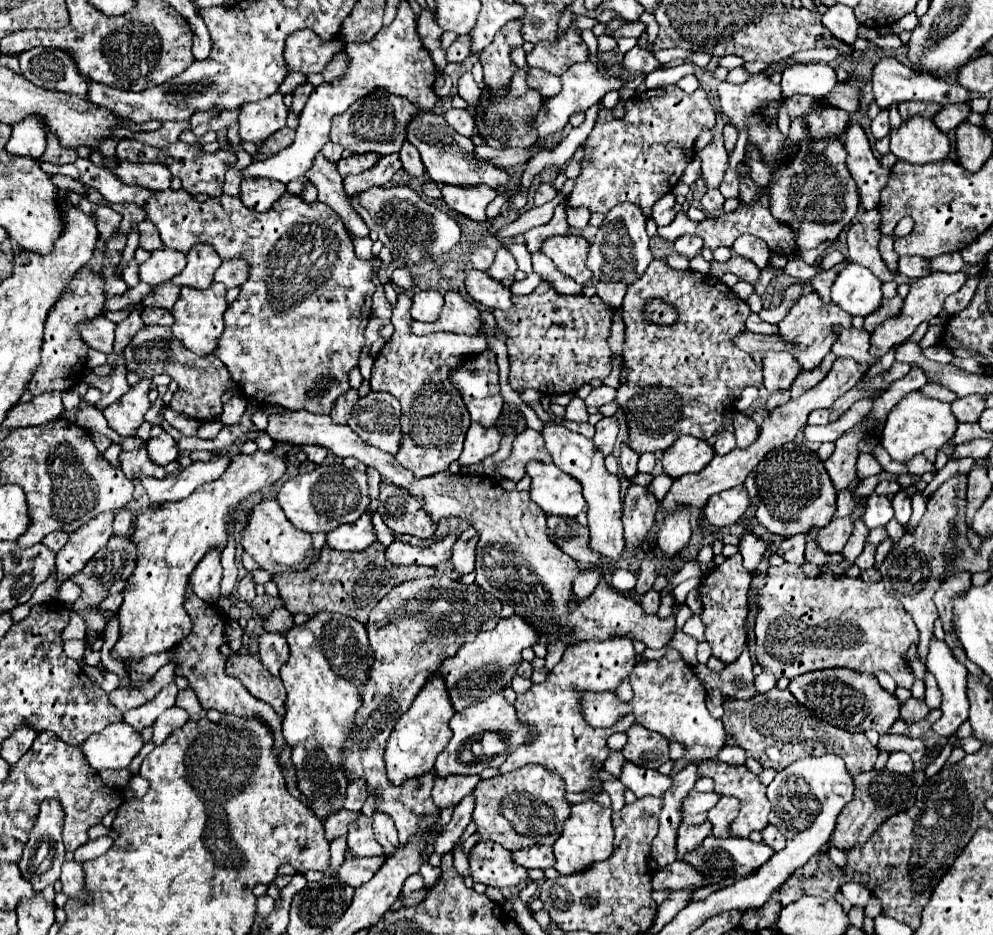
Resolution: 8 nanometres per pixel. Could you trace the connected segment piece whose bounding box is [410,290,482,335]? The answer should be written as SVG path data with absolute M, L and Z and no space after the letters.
M448 290L444 298L446 298L446 304L442 308L438 322L411 320L410 331L416 335L426 335L436 331L476 332L476 328L482 328L478 320L478 308L474 306L474 302L466 300L456 290Z

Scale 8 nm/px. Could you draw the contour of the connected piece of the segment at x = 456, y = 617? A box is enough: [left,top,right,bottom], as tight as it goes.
[344,576,502,844]

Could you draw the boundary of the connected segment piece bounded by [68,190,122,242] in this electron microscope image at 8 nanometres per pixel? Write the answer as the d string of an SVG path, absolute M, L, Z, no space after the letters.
M68 190L68 202L74 208L78 208L80 212L94 218L102 242L112 240L112 236L118 232L118 228L122 224L122 214L120 212L114 212L110 206L104 206L104 204L94 204L94 202L86 200L86 196L82 196L78 192L70 192L70 190Z

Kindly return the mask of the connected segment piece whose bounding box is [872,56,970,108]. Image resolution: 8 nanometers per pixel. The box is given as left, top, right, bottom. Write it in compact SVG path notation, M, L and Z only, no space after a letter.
M886 56L880 58L872 68L872 88L880 108L886 108L890 104L898 104L904 100L926 100L926 102L938 102L942 106L970 100L970 92L966 88L952 86L946 80L932 80L932 76L920 76L918 72L912 72L908 66L900 64L896 58L886 58Z

